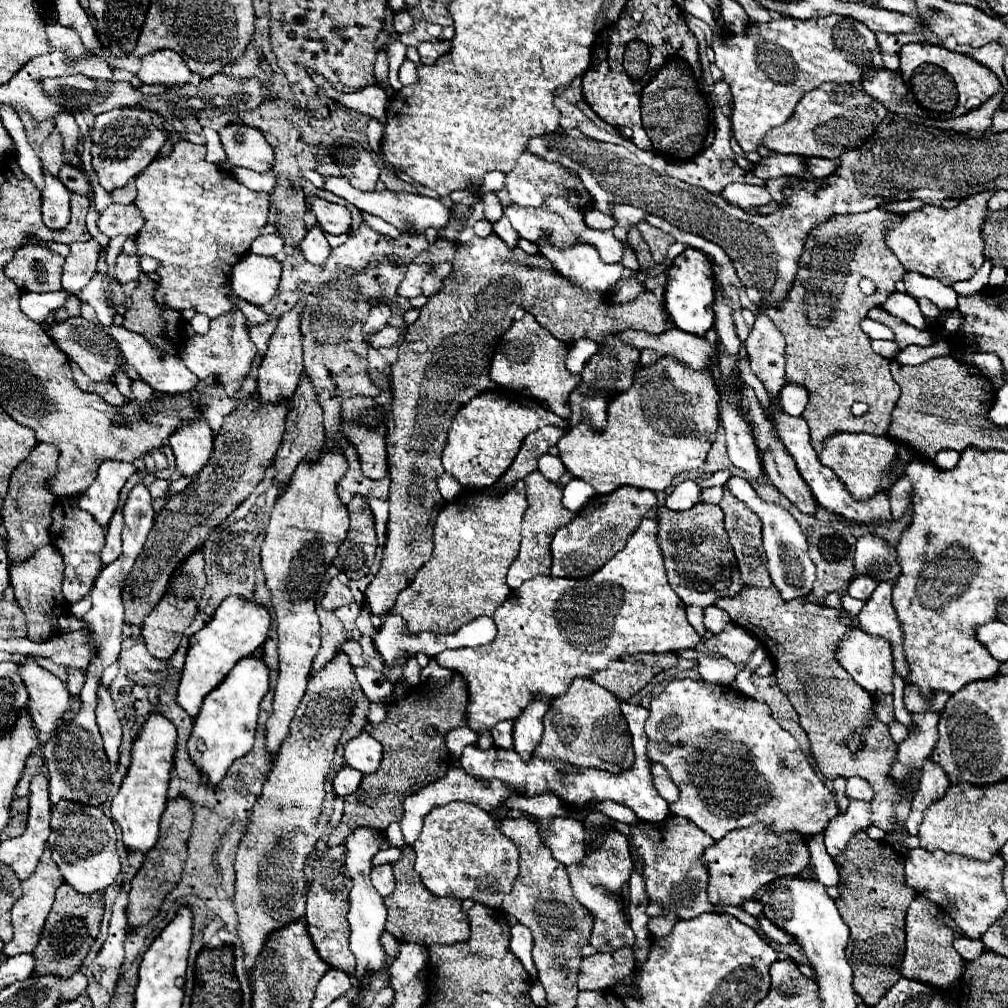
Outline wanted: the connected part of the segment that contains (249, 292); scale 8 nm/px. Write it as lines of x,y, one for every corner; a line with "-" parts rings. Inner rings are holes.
245,254
231,272
233,292
253,304
267,304
275,294
281,280
281,262
273,256

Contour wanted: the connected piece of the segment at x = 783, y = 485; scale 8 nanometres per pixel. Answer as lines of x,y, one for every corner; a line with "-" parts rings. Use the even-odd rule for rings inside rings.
747,386
741,388
741,406
743,406
743,412
745,412
745,416
749,418
749,422
755,426
755,432
757,432
757,446
759,446
759,450
763,452
765,474
769,476
769,480
773,482
773,486
777,486
777,490
779,490
781,494
785,494
785,498
789,498
803,514
813,516
815,510
817,510
817,502
815,502
815,498
813,498
813,492
809,490
809,486
807,486
805,480
801,478
801,474
799,474
799,470
797,470
793,458
789,458
789,454
785,454
783,444
775,438
775,434
773,434
773,430
771,430
771,424
769,424
769,420
765,418
763,410
761,410
761,406
759,406
757,402
759,402
759,400
757,400
757,396
755,396
755,392
753,392
751,388
747,388

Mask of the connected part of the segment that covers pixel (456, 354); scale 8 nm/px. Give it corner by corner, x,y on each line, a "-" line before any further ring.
489,234
487,238
473,238
469,242
463,242
457,246
455,250
455,258
453,258
453,270
451,274
445,278
443,282
443,288
439,294
435,294
433,298
429,298
429,302
421,308
419,312
419,318
415,324
411,324
405,332
403,332
403,338
399,342
399,352
397,352
397,362
391,364
391,370
389,370
389,388
391,394
393,394
393,402
391,402
391,410
393,410
393,422
395,426
389,430
387,434
387,460
389,460
389,476
391,476
391,492
389,492
389,520
387,520
387,542
385,542
385,552
383,552
383,560
381,560
381,568
377,572
377,576
373,578
373,582
367,586
367,592
365,592
365,604
369,606
369,610
373,614
385,614
393,608
395,600
397,600
397,594
401,590
405,590
405,586
409,586
409,582
413,582
413,576
415,572
431,558
431,550
433,550
433,526
435,526
435,520
437,520
437,514
441,510
441,504
445,504
445,500
441,498
439,490
437,490
437,474
443,472
443,466
441,466
441,452
443,452
443,446
447,442
447,430
451,426
451,420
455,416
455,412
459,410
459,406
463,406
465,402
469,402
469,398
485,392
485,390
493,390
495,384
489,380
489,366
491,366
491,358
495,354
495,348
497,348
497,342
501,342
503,334
507,332
507,328
511,326
513,322
513,314
517,308
523,308
523,310
529,310
535,320
545,328
549,330
557,340
565,342
565,344
573,344
577,342
579,338
589,338
593,342
601,342
607,334
615,334
615,332
621,332
621,330
645,330
649,334
659,334
667,328
667,314
663,310
663,302
653,294
653,292
641,292
635,300
631,302
613,302
611,300
611,294
585,294
583,290
577,290
577,286
573,286
567,278
561,278
561,274
557,274
553,270
553,266
549,266
549,260
543,256
543,254
527,254
523,252
521,248
515,248
515,250
509,250
509,246
505,246
505,242
501,242
501,238
497,238
497,234

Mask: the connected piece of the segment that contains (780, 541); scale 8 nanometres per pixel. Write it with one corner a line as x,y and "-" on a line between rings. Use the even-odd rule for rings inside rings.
729,478
725,488
729,488
729,492
735,498
739,498
741,502
745,502
751,510
755,510
755,514
759,514
759,518
763,522
763,546
765,546
765,554
767,554
767,570
769,570
773,586
779,590
781,598
793,600
793,598
801,598
801,596
809,594
813,588
813,582
815,582
815,566
807,552
807,538
801,532
797,520
787,510
781,510
781,506
763,502
757,496
757,492
751,488
751,484
743,478

